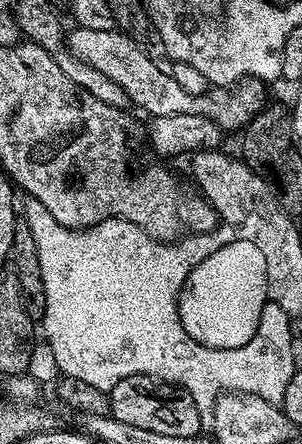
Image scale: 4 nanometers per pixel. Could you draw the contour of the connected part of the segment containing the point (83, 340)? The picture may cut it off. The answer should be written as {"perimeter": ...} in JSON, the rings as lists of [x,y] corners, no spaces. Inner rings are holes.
{"perimeter":[[[27,198],[25,202],[20,211],[26,214],[24,222],[32,229],[32,237],[36,237],[40,277],[44,277],[46,308],[40,327],[46,330],[46,343],[59,372],[107,393],[116,381],[133,375],[150,375],[164,383],[182,379],[182,383],[186,383],[186,339],[189,335],[178,316],[178,295],[194,268],[194,259],[198,259],[198,255],[206,258],[206,251],[218,250],[232,242],[236,238],[234,231],[219,225],[202,235],[187,235],[175,242],[163,243],[150,238],[149,233],[127,219],[105,219],[91,227],[75,229],[60,225],[40,201]]]}

